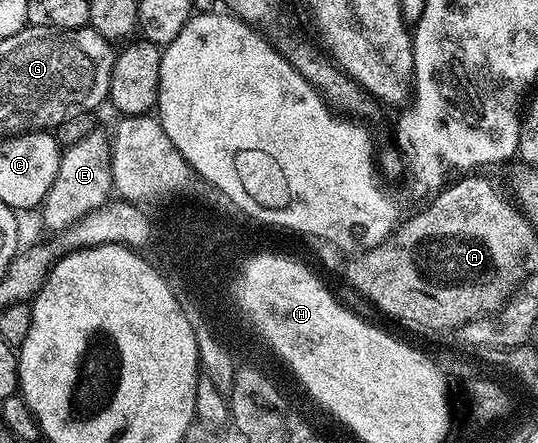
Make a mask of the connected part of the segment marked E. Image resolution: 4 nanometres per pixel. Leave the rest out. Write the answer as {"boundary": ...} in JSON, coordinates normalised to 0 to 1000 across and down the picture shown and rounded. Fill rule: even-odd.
{"boundary":[[[178,287],[158,305],[145,323],[123,330],[110,357],[106,404],[99,404],[99,422],[91,422],[87,445],[80,451],[76,479],[80,499],[95,517],[115,521],[139,508],[165,476],[188,467],[208,442],[206,404],[208,312],[191,287]]]}

